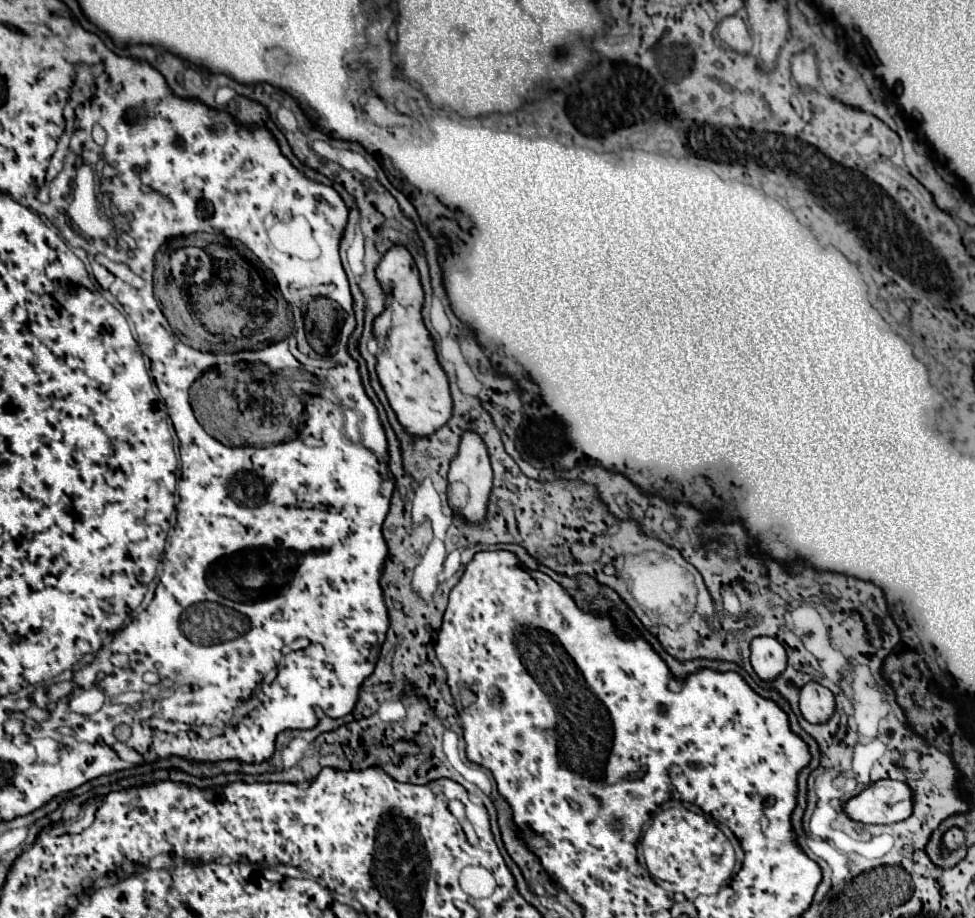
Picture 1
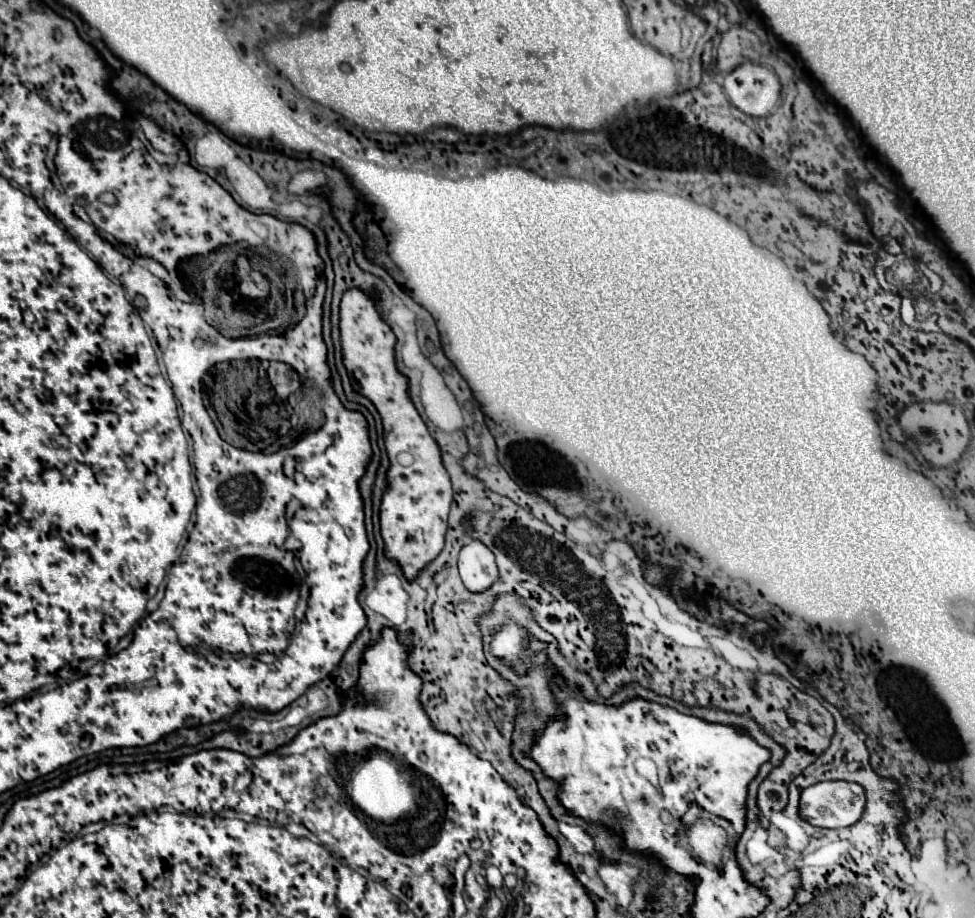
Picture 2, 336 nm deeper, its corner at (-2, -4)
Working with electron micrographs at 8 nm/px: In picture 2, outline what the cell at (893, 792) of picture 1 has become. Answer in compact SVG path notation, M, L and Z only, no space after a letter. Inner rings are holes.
M824 781L810 785L808 789L802 791L800 795L800 815L808 823L816 827L828 827L828 829L838 829L838 827L850 827L860 817L864 815L864 805L866 805L866 793L860 785L848 783L848 781Z

